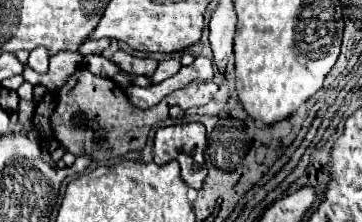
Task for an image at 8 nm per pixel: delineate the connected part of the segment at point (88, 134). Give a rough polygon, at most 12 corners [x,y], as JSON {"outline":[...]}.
{"outline":[[81,66],[49,116],[55,140],[95,162],[143,150],[169,108],[205,106],[195,80],[141,110]]}

